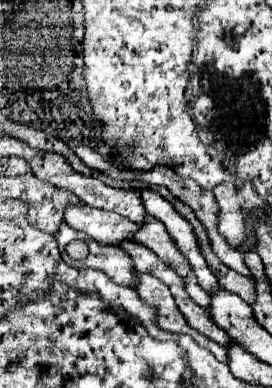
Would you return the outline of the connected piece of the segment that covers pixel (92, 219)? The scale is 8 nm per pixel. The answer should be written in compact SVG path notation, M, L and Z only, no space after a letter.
M94 207L68 209L66 223L76 231L88 233L94 241L114 247L120 247L122 241L132 241L138 231L138 225L132 225L126 217Z

